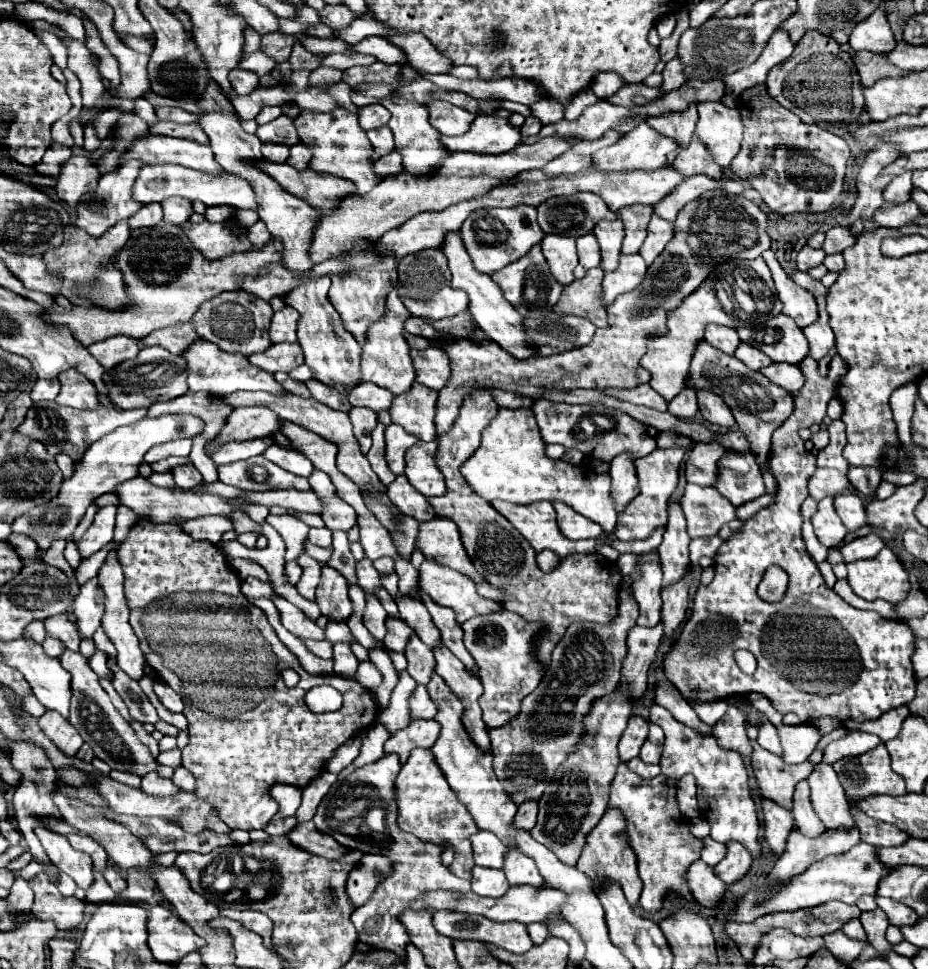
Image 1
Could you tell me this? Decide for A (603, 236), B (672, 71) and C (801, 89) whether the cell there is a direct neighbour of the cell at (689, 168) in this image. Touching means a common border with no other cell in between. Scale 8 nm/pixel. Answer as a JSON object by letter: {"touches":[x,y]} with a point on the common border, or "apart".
{"A":"apart","B":"apart","C":"apart"}

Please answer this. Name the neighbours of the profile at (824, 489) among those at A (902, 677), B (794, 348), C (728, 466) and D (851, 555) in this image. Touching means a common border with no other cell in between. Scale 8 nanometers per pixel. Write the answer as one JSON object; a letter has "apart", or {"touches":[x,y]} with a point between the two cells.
{"A":{"touches":[808,480]},"B":"apart","C":"apart","D":"apart"}

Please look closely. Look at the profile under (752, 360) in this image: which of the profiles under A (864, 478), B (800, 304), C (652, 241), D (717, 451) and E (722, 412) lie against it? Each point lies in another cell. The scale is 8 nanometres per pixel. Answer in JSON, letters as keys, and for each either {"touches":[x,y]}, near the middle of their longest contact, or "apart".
{"A":"apart","B":"apart","C":"apart","D":"apart","E":"apart"}

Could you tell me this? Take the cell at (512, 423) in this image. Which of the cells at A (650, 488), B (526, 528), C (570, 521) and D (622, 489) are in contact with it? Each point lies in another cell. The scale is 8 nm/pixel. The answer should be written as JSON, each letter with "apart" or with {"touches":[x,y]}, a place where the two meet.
{"A":{"touches":[616,522]},"B":{"touches":[521,503]},"C":{"touches":[581,514]},"D":{"touches":[610,494]}}

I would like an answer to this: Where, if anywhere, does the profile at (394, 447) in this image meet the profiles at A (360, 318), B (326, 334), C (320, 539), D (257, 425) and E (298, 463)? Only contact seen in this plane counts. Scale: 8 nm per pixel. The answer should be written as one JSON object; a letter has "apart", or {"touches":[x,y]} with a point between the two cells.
{"A":"apart","B":"apart","C":"apart","D":"apart","E":"apart"}

